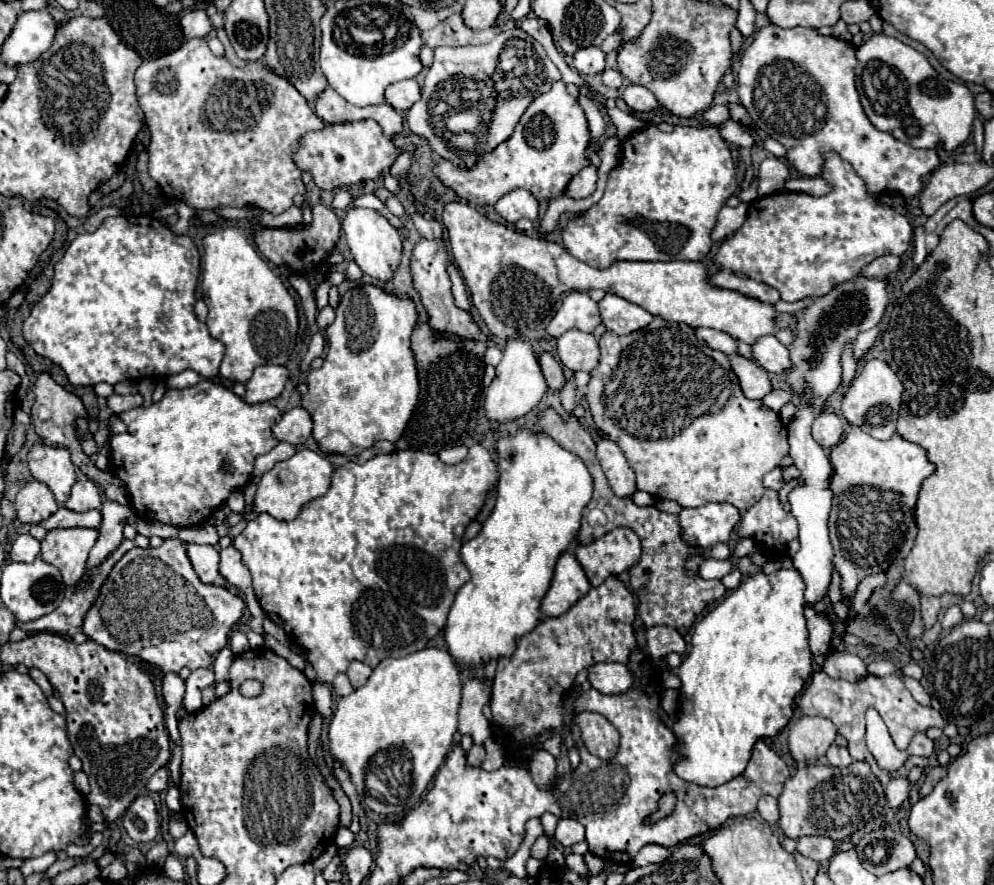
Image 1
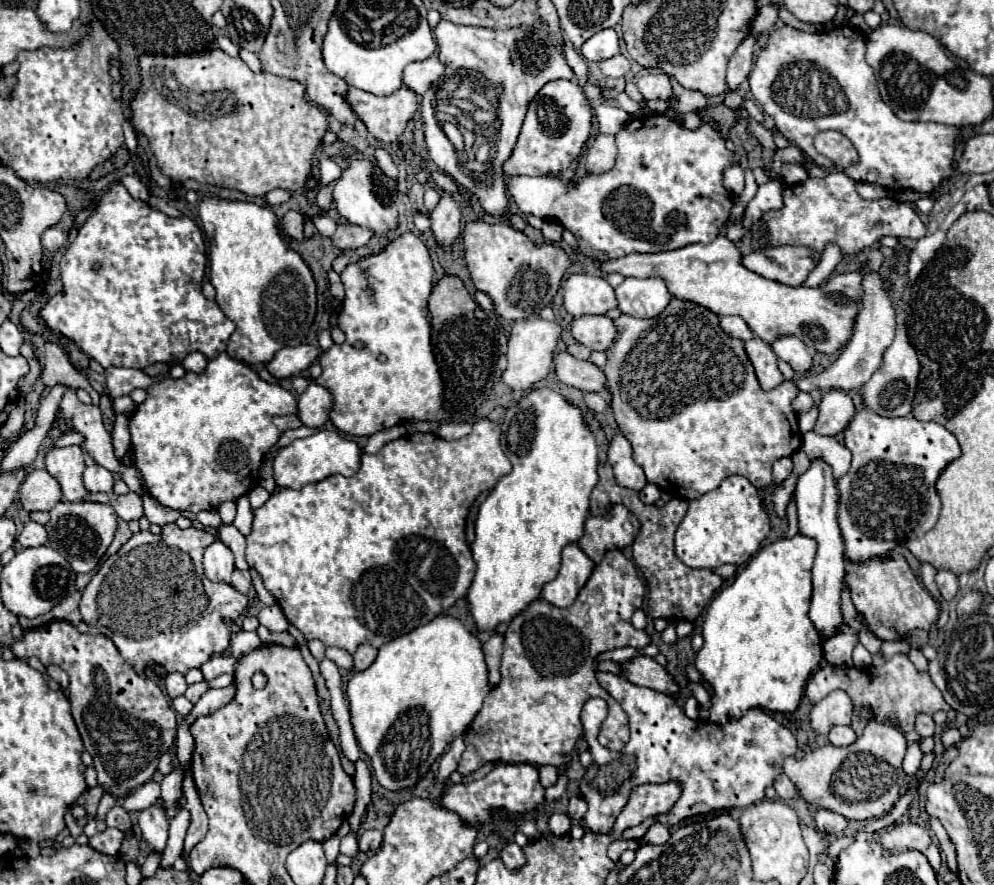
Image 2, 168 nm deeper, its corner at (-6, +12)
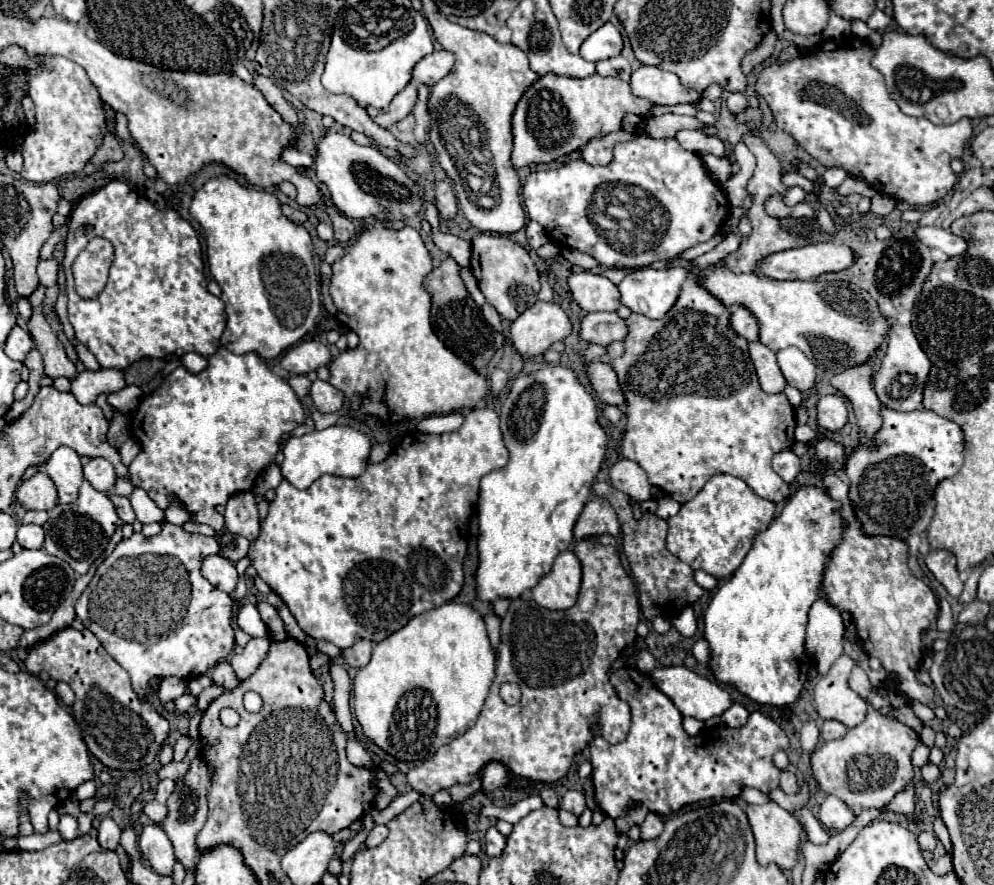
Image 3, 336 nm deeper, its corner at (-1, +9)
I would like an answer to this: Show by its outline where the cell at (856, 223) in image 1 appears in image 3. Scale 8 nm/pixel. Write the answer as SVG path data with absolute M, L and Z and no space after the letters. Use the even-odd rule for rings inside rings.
M918 227L916 229L916 237L924 245L936 247L936 249L944 251L950 257L958 257L958 255L964 255L968 251L968 241L964 237L954 235L948 229L940 229L940 227Z

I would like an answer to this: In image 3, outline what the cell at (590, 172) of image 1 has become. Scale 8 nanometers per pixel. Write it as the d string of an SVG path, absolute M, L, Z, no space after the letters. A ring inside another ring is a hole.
M618 131L610 133L600 139L592 139L584 149L582 149L582 159L590 165L608 165L612 161L612 149L618 141L629 141L636 136L635 133Z

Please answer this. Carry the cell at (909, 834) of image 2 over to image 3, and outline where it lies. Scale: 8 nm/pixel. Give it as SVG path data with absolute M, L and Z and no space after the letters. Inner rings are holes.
M920 833L918 835L918 845L922 851L934 851L936 843L938 843L938 839L934 833Z

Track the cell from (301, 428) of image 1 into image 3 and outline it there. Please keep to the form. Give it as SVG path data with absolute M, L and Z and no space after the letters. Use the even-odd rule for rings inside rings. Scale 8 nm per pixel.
M316 379L312 383L310 397L312 397L314 405L318 407L318 411L322 411L322 413L334 413L344 407L344 393L340 393L340 389L330 385L328 381Z

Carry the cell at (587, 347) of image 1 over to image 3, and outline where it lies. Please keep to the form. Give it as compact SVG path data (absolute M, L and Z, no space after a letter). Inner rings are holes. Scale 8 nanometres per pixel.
M598 311L598 313L588 313L582 319L580 337L584 341L610 345L612 341L622 341L626 335L628 335L628 327L624 319L618 317L618 313Z

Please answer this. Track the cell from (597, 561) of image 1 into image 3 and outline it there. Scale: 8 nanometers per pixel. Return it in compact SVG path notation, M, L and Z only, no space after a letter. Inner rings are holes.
M592 495L574 525L574 539L580 541L584 537L604 535L604 533L618 535L620 523L616 519L616 513L612 511L612 505L608 505L608 501L604 501L602 497Z

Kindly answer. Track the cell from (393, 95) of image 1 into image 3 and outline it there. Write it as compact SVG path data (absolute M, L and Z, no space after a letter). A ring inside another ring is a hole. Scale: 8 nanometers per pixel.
M438 49L416 63L412 79L432 87L452 71L452 65L454 65L454 53L448 53L446 49Z

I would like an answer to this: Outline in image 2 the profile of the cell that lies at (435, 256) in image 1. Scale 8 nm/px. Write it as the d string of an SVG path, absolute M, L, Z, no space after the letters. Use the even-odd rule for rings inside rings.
M441 198L441 202L429 214L429 218L435 242L449 252L461 232L461 210L457 202L453 198Z

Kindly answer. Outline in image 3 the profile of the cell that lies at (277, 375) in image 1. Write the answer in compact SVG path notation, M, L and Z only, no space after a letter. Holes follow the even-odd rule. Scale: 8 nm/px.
M302 341L294 347L290 347L280 365L294 375L304 375L310 371L316 371L318 367L324 367L332 361L332 351L326 343L320 341Z

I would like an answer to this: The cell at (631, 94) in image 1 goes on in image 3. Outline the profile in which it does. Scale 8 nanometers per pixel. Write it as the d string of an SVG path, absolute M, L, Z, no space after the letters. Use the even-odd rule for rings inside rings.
M642 65L632 73L630 89L634 95L644 97L654 105L696 103L700 99L700 93L684 87L674 73L650 65Z

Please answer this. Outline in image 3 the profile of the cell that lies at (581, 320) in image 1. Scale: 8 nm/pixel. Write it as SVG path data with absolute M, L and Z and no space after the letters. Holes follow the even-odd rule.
M590 271L574 273L568 277L568 285L570 285L570 291L572 291L576 303L588 313L618 311L618 307L620 307L618 287L602 275L594 275Z

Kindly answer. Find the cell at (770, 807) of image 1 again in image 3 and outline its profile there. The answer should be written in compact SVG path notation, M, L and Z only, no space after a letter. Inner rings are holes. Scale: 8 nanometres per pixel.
M782 771L780 789L786 791L786 793L796 793L798 791L798 779L796 779L796 775L790 773L790 771Z

